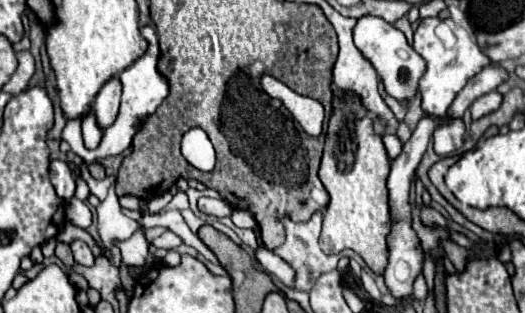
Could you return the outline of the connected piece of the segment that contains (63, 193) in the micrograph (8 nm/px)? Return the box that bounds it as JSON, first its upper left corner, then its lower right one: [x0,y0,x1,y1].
[49,160,75,202]

